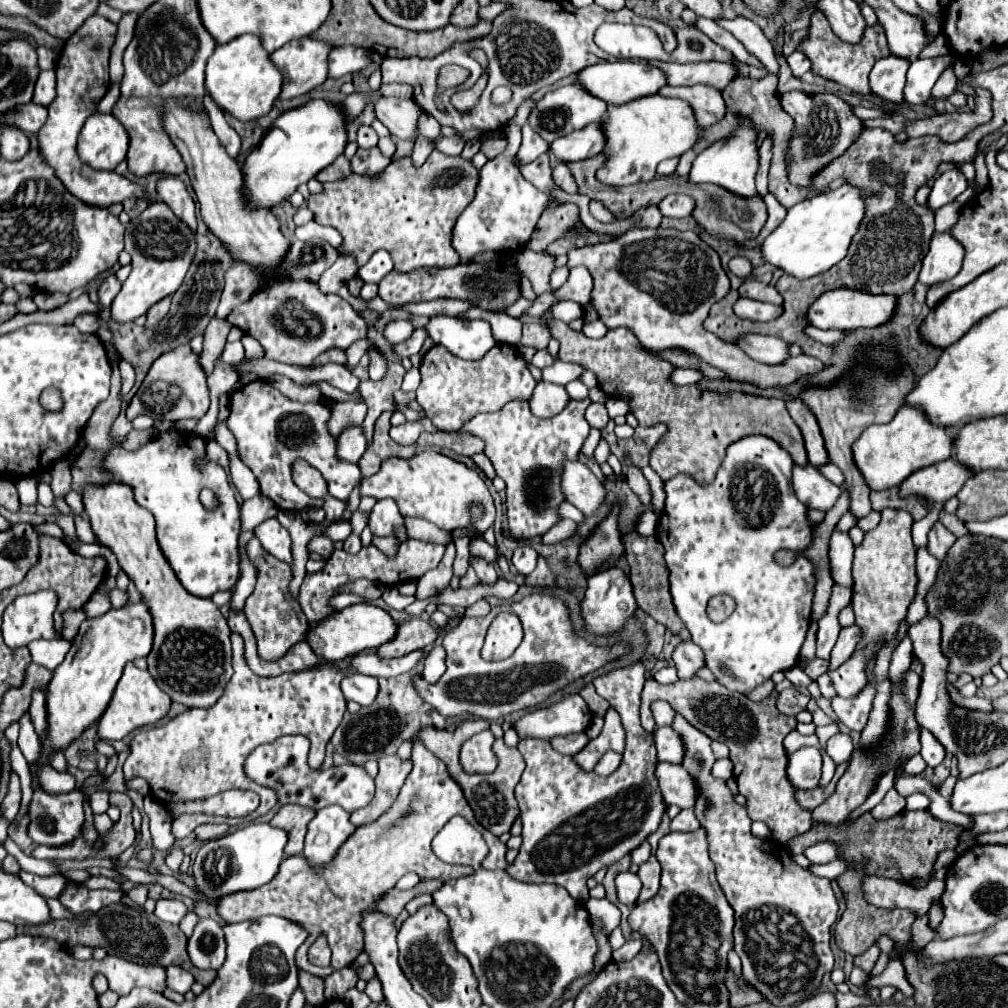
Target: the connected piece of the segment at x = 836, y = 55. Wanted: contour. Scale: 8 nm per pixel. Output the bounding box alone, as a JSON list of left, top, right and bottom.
[799,11,891,95]

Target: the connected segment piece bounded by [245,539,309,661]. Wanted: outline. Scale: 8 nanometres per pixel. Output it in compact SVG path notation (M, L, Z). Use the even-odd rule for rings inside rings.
M257 539L249 541L247 553L249 553L251 563L257 567L259 575L257 575L257 587L245 603L245 615L247 615L247 621L253 629L253 633L255 633L259 657L265 659L265 661L277 661L283 655L287 655L287 651L295 643L301 643L301 641L307 639L309 623L303 615L297 599L289 591L289 583L293 579L291 567L287 563L275 559L273 555L269 555Z

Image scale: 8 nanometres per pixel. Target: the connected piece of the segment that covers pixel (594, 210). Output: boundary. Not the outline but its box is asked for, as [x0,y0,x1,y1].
[589,201,613,221]

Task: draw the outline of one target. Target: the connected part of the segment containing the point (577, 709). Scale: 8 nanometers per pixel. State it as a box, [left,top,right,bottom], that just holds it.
[513,695,591,741]

